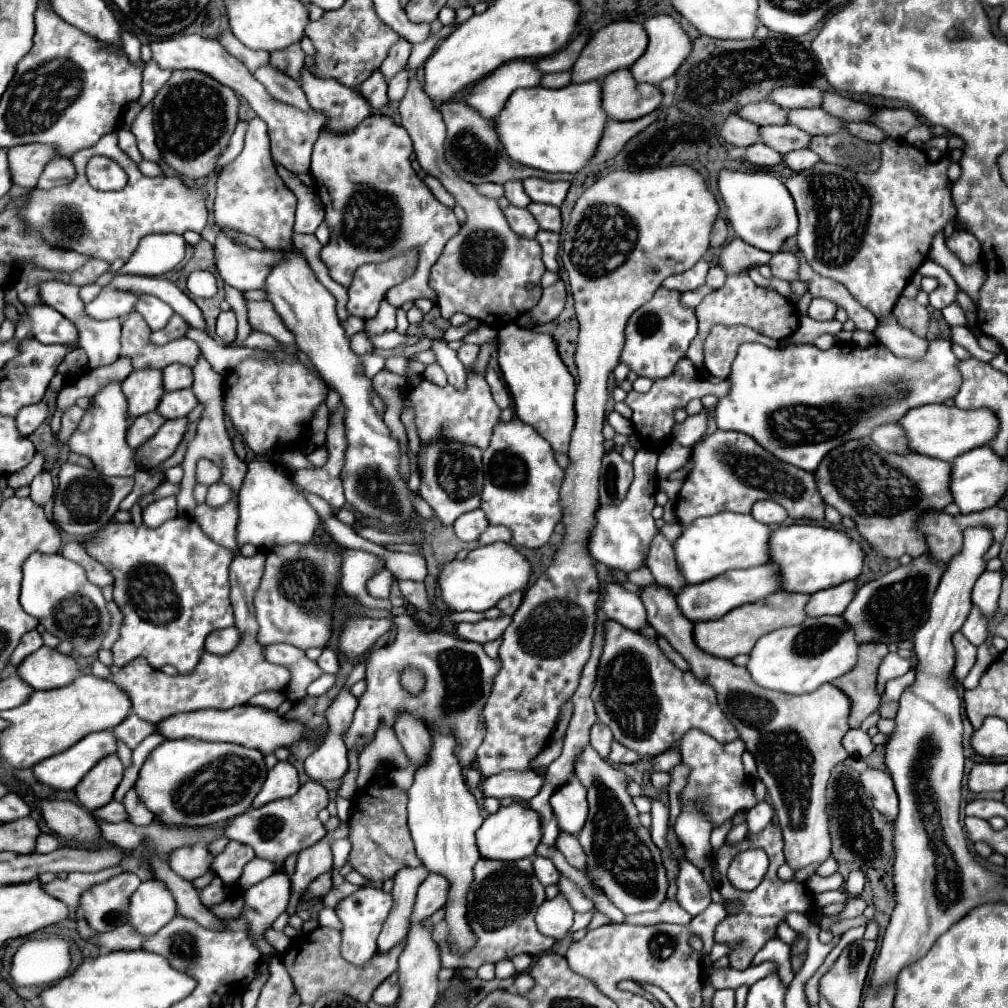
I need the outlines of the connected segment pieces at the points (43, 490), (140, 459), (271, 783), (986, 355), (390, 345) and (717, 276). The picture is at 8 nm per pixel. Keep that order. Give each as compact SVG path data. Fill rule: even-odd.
M42 471L30 485L32 493L32 501L38 503L38 505L46 505L50 499L52 499L52 493L54 493L54 485L52 485L52 477L48 471Z
M188 417L168 419L150 441L136 449L136 463L144 467L156 467L166 461L176 451L178 443L184 439L188 423Z
M278 761L268 771L268 777L266 777L260 793L256 795L252 807L260 807L260 805L272 803L276 799L292 797L298 789L300 789L300 781L298 781L296 769L288 761Z
M952 327L952 341L958 343L958 345L962 345L964 349L968 349L970 355L976 357L976 359L980 359L980 361L990 361L990 359L994 357L992 353L984 351L984 349L978 345L974 333L972 333L968 327Z
M396 330L379 335L367 333L367 336L376 349L393 349L400 345L413 345L419 341L416 336L400 334Z
M712 265L710 271L708 271L708 277L706 277L706 285L714 287L714 289L720 289L724 285L724 281L726 281L724 269L720 265Z

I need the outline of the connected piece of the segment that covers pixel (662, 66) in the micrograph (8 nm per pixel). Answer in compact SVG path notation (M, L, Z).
M656 15L652 19L648 19L644 23L644 29L648 33L648 49L646 53L630 67L632 77L638 83L652 83L658 85L660 81L668 79L674 75L674 71L684 63L684 59L688 57L692 43L688 39L688 35L684 33L684 29L670 17L670 15Z

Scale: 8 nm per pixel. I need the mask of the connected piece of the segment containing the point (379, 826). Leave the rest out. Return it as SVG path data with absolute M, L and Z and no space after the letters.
M372 779L356 793L352 801L348 839L352 841L348 861L370 881L386 881L388 877L394 877L404 865L416 867L422 863L414 853L414 843L406 825L406 795L392 787L386 779Z

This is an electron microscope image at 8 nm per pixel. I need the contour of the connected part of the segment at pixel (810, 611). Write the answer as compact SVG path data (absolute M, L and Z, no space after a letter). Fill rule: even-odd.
M846 581L842 585L822 589L810 595L810 601L806 605L808 617L822 617L822 615L842 615L848 603L852 601L856 593L856 583Z

